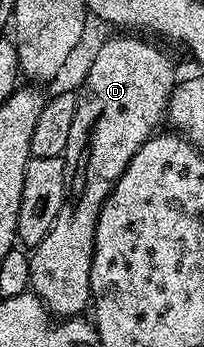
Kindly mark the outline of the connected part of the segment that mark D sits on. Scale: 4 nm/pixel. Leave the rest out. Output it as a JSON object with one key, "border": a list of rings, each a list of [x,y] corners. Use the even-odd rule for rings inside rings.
{"border":[[[116,34],[113,40],[108,40],[96,53],[92,56],[92,61],[88,64],[88,73],[84,76],[84,81],[80,84],[80,93],[74,96],[76,109],[74,110],[74,118],[70,122],[70,138],[66,138],[66,150],[64,151],[64,175],[68,178],[68,190],[64,193],[64,205],[62,210],[58,210],[58,218],[54,222],[54,226],[50,226],[50,230],[46,234],[46,238],[42,238],[42,242],[38,242],[36,248],[31,249],[28,261],[30,262],[30,288],[36,293],[38,299],[42,301],[45,308],[56,318],[76,318],[81,315],[80,312],[89,307],[92,299],[92,291],[90,290],[90,270],[92,269],[92,259],[94,258],[94,246],[96,245],[96,227],[98,226],[98,218],[102,206],[106,202],[108,195],[114,190],[114,186],[118,182],[118,178],[122,178],[122,174],[126,170],[126,166],[130,162],[130,158],[134,158],[134,154],[148,140],[148,137],[157,131],[156,128],[165,119],[168,111],[168,103],[172,97],[172,91],[176,89],[178,83],[178,75],[176,76],[176,68],[168,61],[168,56],[160,48],[155,48],[152,44],[147,44],[147,39],[139,38],[134,34]]]}

